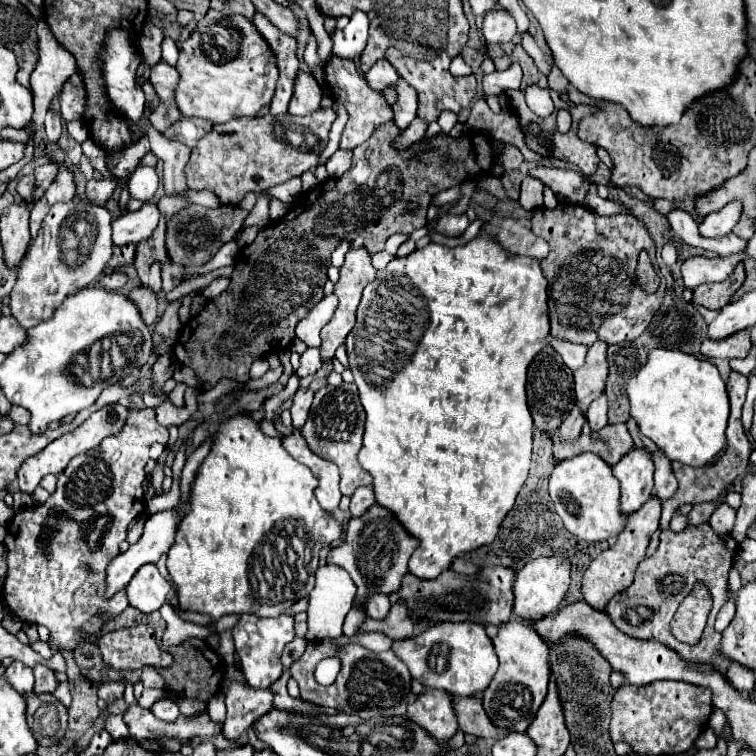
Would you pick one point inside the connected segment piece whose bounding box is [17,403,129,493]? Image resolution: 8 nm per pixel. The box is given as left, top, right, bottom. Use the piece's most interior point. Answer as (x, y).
(108, 421)

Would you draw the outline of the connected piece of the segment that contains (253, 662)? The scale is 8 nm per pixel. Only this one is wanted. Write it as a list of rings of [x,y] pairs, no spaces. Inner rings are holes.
[[[241,615],[231,633],[233,633],[233,641],[235,641],[235,651],[239,655],[239,665],[241,665],[241,669],[245,669],[247,683],[251,687],[267,689],[275,679],[281,677],[281,673],[283,673],[281,651],[295,637],[291,615],[279,615],[275,619],[263,619],[257,615]]]

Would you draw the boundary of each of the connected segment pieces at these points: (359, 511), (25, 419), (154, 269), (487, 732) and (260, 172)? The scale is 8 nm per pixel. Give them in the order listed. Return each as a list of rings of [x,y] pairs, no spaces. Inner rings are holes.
[[[357,487],[357,491],[351,497],[351,517],[363,515],[373,503],[373,487]]]
[[[13,406],[11,411],[6,414],[15,424],[27,425],[30,420],[29,412],[20,406]]]
[[[155,261],[155,263],[151,265],[148,286],[159,295],[161,291],[161,263],[159,263],[159,261]]]
[[[457,697],[455,699],[455,713],[459,721],[459,729],[463,729],[469,735],[477,737],[497,737],[497,727],[493,727],[493,721],[489,715],[485,715],[483,703],[479,697]]]
[[[319,109],[305,117],[267,113],[213,125],[213,129],[191,149],[191,159],[185,167],[187,183],[195,191],[211,189],[223,205],[237,205],[249,191],[259,193],[317,167],[319,155],[329,141],[327,135],[333,121],[333,109]]]

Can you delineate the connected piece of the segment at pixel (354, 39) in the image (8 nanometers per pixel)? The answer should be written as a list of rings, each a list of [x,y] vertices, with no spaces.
[[[355,11],[345,29],[335,29],[331,33],[333,57],[339,59],[359,59],[369,39],[369,21],[363,11]]]

